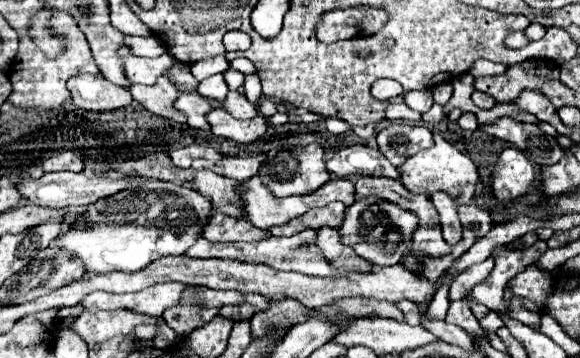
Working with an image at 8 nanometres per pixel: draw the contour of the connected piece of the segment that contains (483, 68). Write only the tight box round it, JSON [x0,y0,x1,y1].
[470,59,506,77]

